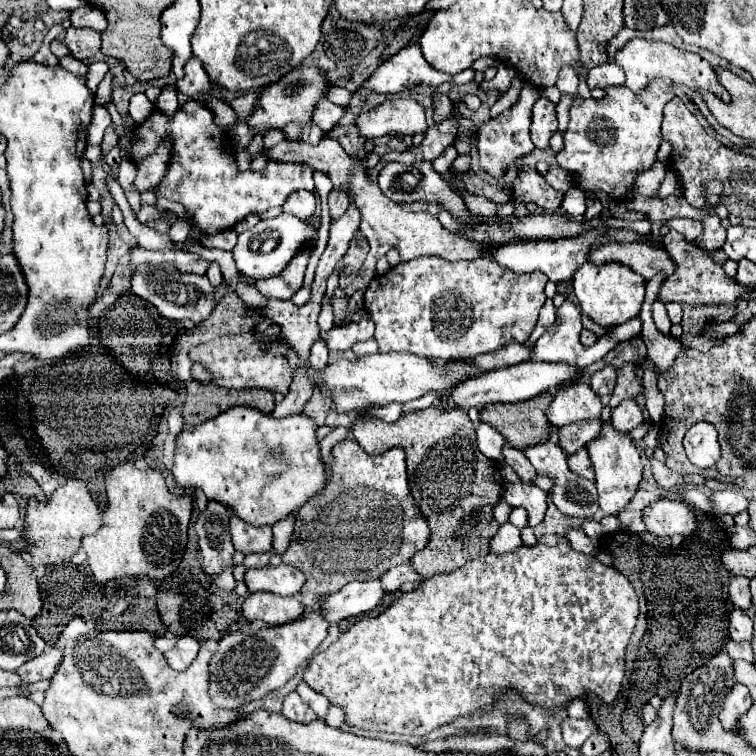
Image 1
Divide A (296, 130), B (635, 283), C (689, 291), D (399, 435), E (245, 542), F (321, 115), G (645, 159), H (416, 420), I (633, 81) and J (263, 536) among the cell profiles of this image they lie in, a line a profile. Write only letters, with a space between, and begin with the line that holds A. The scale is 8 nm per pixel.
A
B
C
D H
E J
F
G
I

